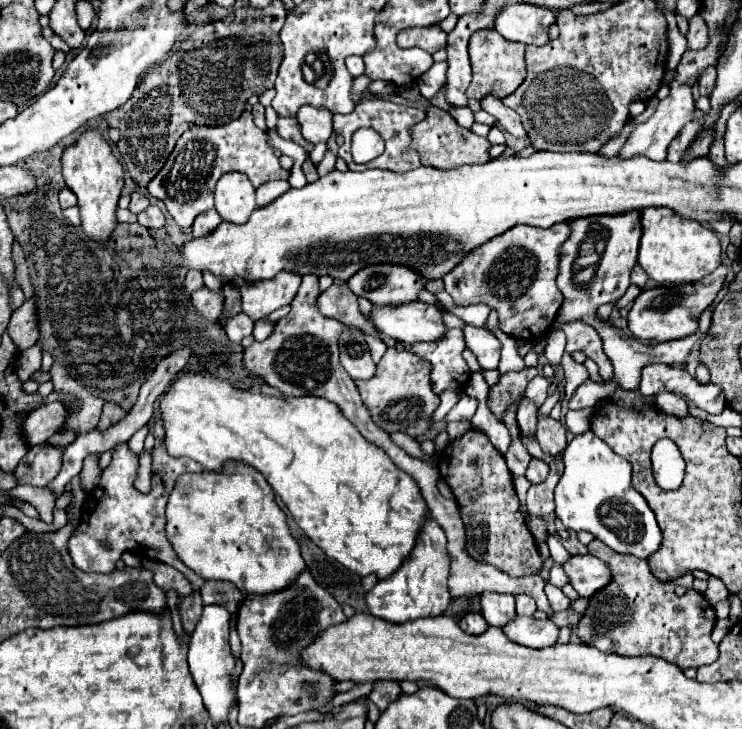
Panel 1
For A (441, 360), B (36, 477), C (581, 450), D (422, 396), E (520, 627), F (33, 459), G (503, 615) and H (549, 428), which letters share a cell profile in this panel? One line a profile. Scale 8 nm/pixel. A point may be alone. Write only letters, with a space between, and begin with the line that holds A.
A
B F
C
D
E
G
H

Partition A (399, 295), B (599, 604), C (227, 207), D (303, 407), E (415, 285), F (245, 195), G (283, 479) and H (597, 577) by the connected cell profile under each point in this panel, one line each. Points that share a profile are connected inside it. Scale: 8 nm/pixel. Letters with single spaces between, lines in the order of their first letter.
A E
B
C F
D G
H

